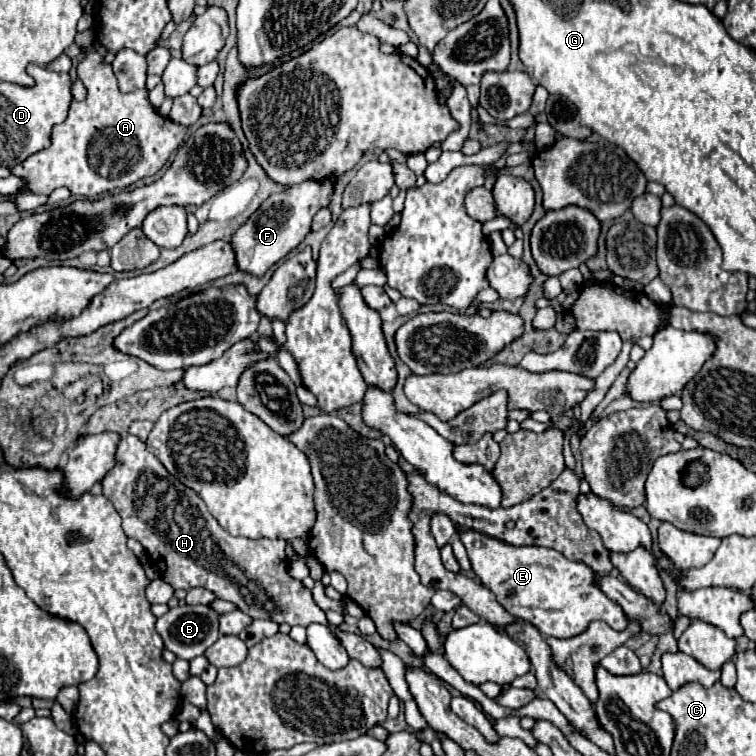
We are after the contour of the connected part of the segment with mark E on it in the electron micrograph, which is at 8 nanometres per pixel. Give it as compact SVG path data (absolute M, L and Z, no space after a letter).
M458 531L460 541L464 543L468 557L472 561L472 569L474 573L480 577L482 585L486 585L494 595L496 601L514 617L532 623L542 635L546 637L558 637L558 639L568 639L574 637L578 633L582 633L590 621L602 619L606 621L612 629L624 629L628 625L628 617L622 611L620 605L616 605L614 601L610 601L596 585L594 585L594 571L578 561L570 561L566 557L562 557L562 553L558 553L556 549L546 549L546 547L538 547L538 545L522 545L522 547L514 547L508 545L500 539L488 537L480 531Z

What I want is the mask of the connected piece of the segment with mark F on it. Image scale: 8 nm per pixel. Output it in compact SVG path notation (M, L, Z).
M304 181L300 185L284 189L282 193L270 195L230 239L230 245L236 255L236 269L254 277L262 277L272 265L276 265L292 249L296 249L310 233L314 213L320 207L328 205L332 189L334 181L326 181L322 185L318 181Z

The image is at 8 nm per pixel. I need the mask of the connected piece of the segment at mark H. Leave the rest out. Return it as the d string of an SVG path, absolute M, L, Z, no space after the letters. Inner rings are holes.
M122 435L116 449L116 465L102 479L102 495L112 501L114 509L122 517L122 529L128 537L142 543L148 557L154 561L160 577L172 589L194 589L204 587L218 599L234 603L240 611L252 619L270 619L288 625L326 625L348 651L350 659L360 661L368 669L382 669L380 651L362 635L346 633L328 623L326 613L314 603L312 591L302 581L288 575L286 541L282 539L246 539L234 537L218 525L208 511L206 503L182 485L176 477L172 479L164 465L146 449L146 445L134 435ZM142 473L156 475L156 483L142 499L136 497L136 483Z

